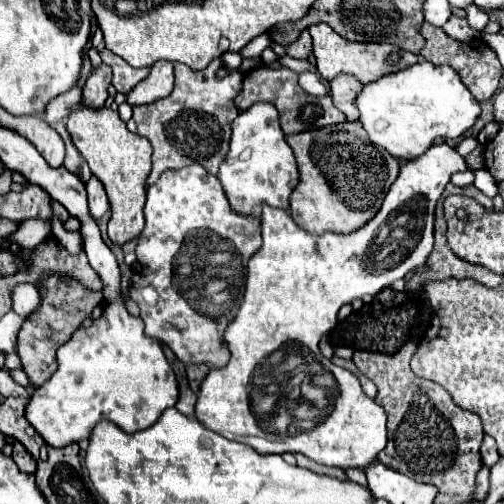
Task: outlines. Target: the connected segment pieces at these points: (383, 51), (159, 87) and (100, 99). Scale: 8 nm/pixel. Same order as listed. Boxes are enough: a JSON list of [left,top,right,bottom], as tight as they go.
[[308,24,420,84],[128,60,174,106],[82,64,112,108]]

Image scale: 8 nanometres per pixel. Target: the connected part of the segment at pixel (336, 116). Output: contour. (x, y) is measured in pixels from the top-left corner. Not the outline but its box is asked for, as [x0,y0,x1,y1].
[234,61,346,134]

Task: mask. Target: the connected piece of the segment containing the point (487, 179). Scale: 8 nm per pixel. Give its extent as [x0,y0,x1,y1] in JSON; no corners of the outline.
[474,168,498,200]

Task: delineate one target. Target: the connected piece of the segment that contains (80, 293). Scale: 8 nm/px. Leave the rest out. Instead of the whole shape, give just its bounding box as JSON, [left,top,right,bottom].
[18,274,104,386]

